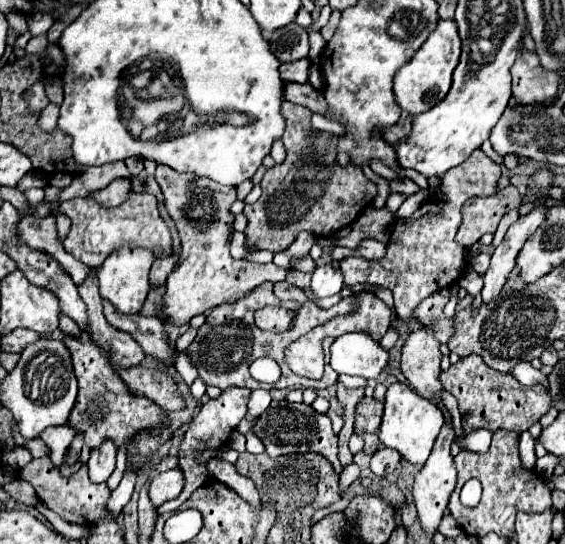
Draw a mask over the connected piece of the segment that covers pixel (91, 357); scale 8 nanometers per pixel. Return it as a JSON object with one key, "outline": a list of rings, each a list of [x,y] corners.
{"outline":[[[65,339],[65,345],[71,351],[75,375],[79,381],[79,395],[69,415],[69,427],[77,433],[83,433],[85,445],[93,451],[103,445],[103,441],[111,439],[117,447],[127,445],[137,433],[145,429],[165,429],[169,425],[169,417],[165,411],[153,407],[149,399],[139,395],[129,395],[129,389],[109,371],[109,363],[105,363],[105,355],[93,347],[89,341],[81,339]]]}

